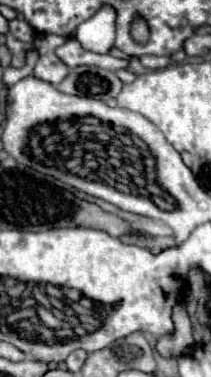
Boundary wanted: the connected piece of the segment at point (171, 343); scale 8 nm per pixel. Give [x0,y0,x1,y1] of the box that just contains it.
[157,302,193,356]

